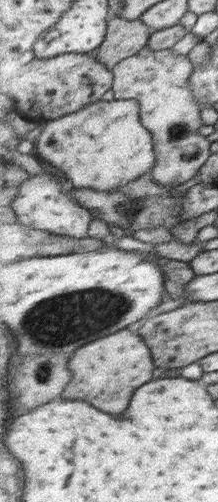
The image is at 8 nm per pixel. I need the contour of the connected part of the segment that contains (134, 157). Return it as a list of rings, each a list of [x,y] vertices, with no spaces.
[[[100,100],[83,107],[80,111],[49,120],[41,129],[41,134],[36,140],[36,148],[44,160],[63,171],[74,187],[79,188],[110,190],[122,187],[146,172],[150,173],[157,164],[153,133],[142,121],[138,100]]]

